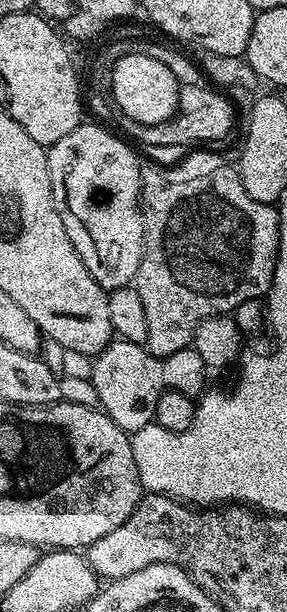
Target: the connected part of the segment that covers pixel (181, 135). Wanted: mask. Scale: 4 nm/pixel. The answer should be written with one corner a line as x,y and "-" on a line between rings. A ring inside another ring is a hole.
187,84
181,86
181,94
177,97
177,111
167,120
159,124
139,124
131,120
131,116
121,113
115,126
126,139
139,142
142,147
181,144
197,148
202,144
213,144
209,142
221,142
233,130
233,106
224,96
226,97
220,89
209,84

